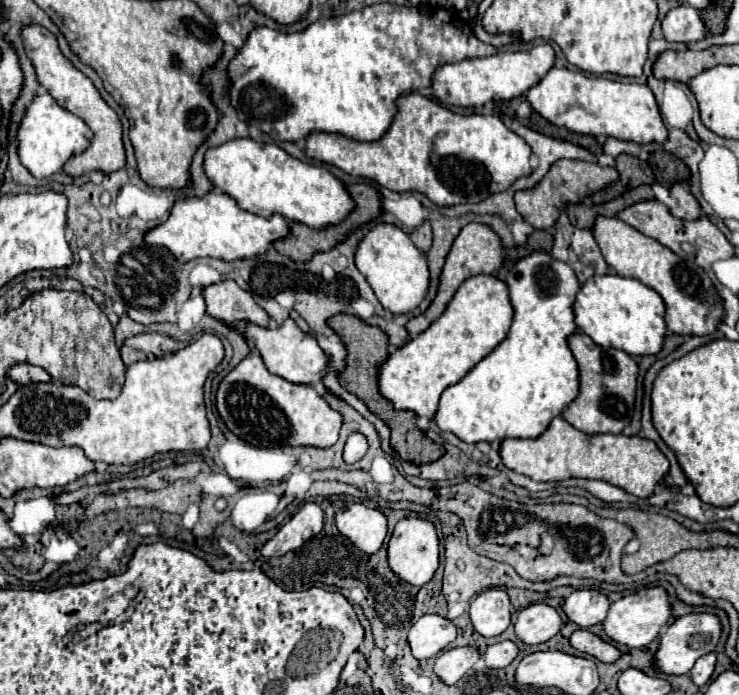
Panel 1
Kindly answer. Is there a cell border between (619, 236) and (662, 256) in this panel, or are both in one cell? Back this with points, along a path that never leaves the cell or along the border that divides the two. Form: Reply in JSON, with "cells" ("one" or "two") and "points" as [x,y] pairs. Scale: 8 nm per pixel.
{"cells":"one","points":[[635,242]]}

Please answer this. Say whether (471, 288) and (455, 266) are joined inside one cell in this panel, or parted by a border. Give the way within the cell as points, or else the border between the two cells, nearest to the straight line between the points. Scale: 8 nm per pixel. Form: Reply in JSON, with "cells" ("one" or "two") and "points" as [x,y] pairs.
{"cells":"two","points":[[409,338],[417,337],[442,315],[458,287],[468,277],[481,274],[494,275]]}

